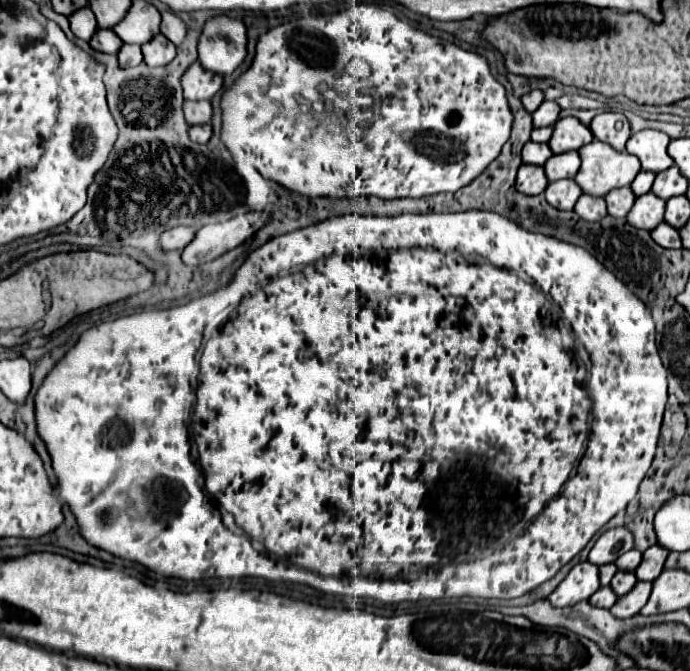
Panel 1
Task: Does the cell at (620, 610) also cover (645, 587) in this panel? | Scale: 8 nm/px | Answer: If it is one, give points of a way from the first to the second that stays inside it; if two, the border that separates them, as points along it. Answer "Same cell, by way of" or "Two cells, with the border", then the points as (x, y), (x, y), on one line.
Same cell, by way of (629, 612)

